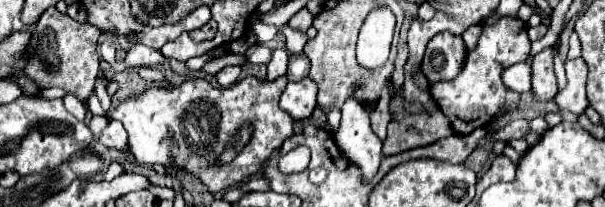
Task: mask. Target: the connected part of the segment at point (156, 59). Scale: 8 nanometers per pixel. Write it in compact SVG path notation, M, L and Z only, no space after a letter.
M138 44L138 46L134 46L134 48L128 52L124 64L126 64L126 66L136 66L136 68L140 68L140 66L156 66L156 64L162 64L164 60L166 60L166 58L164 58L158 50Z

